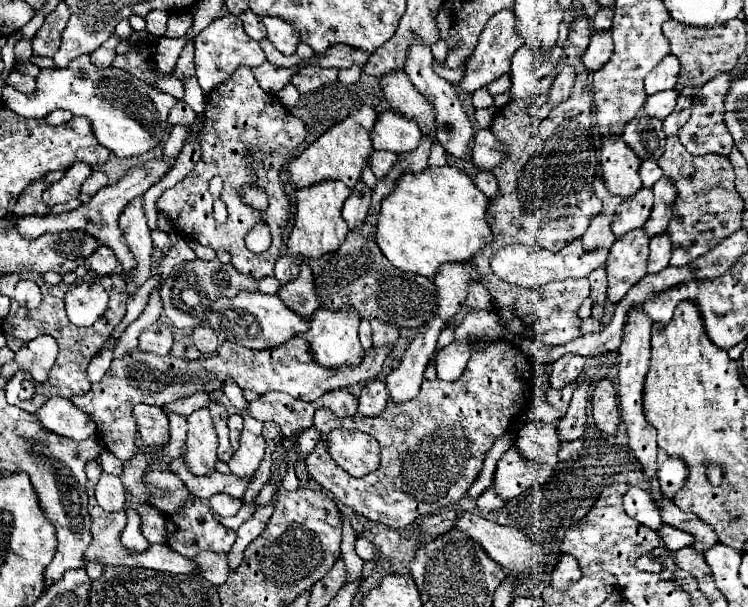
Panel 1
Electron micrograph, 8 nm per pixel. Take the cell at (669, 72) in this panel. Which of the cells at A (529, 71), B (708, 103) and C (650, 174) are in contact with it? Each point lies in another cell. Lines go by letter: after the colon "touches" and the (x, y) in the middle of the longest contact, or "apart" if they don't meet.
A: apart
B: apart
C: apart

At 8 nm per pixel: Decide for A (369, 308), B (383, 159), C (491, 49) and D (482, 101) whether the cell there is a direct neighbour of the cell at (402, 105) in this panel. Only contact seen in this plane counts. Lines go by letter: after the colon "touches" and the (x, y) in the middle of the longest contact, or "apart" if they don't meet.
A: touches (428, 138)
B: apart
C: apart
D: apart

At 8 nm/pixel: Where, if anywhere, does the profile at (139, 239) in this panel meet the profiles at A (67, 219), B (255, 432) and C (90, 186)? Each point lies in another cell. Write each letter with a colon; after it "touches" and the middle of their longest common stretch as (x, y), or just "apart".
A: touches (124, 236)
B: apart
C: apart

